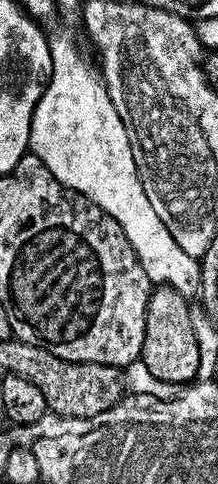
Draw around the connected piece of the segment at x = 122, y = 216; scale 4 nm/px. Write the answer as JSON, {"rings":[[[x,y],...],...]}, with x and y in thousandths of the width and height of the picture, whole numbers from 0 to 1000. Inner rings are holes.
{"rings":[[[294,64],[220,72],[220,99],[239,149],[147,236],[128,285],[142,318],[174,322],[284,382],[431,415],[560,465],[702,589],[794,593],[849,614],[913,612],[913,541],[826,512],[780,490],[780,473],[743,465],[743,448],[706,440],[615,341],[578,258],[560,258],[560,242],[505,209],[454,145],[404,132],[362,93]]]}

